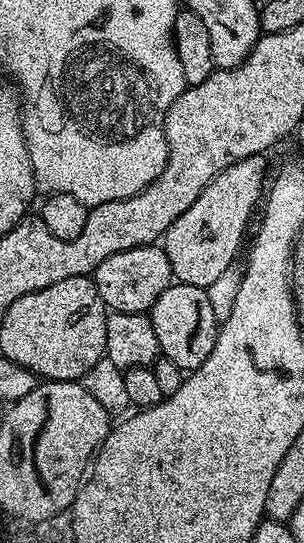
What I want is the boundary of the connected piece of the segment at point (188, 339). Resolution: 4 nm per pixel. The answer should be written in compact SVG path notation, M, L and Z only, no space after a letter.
M173 281L166 292L162 292L158 300L154 300L150 311L161 355L173 361L183 372L197 370L199 366L206 364L206 356L214 352L221 323L218 318L216 322L216 306L208 294L211 293L205 287Z

